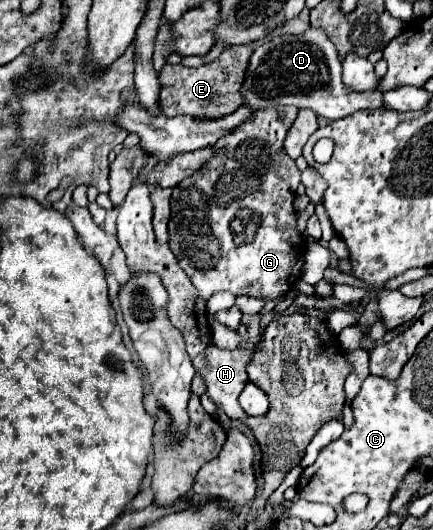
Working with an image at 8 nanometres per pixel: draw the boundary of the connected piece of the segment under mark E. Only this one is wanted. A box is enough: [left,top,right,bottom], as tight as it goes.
[158,42,258,118]

